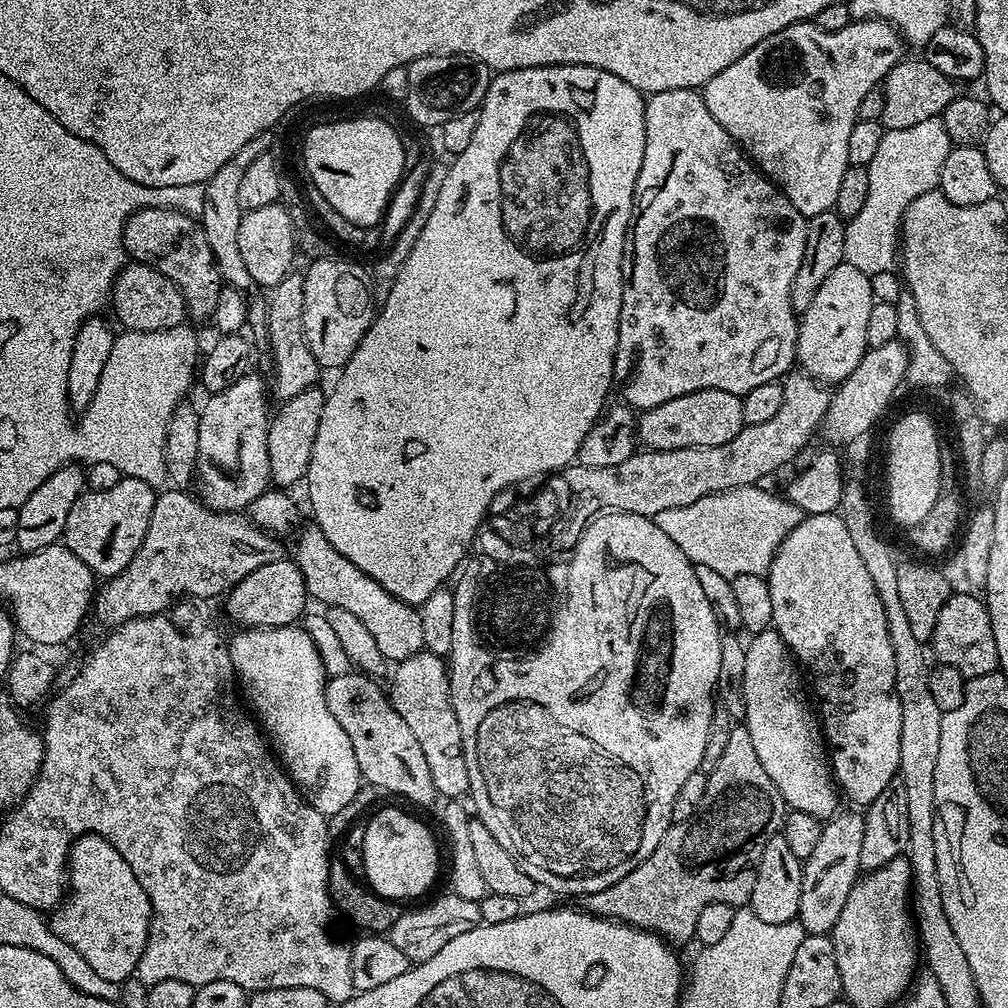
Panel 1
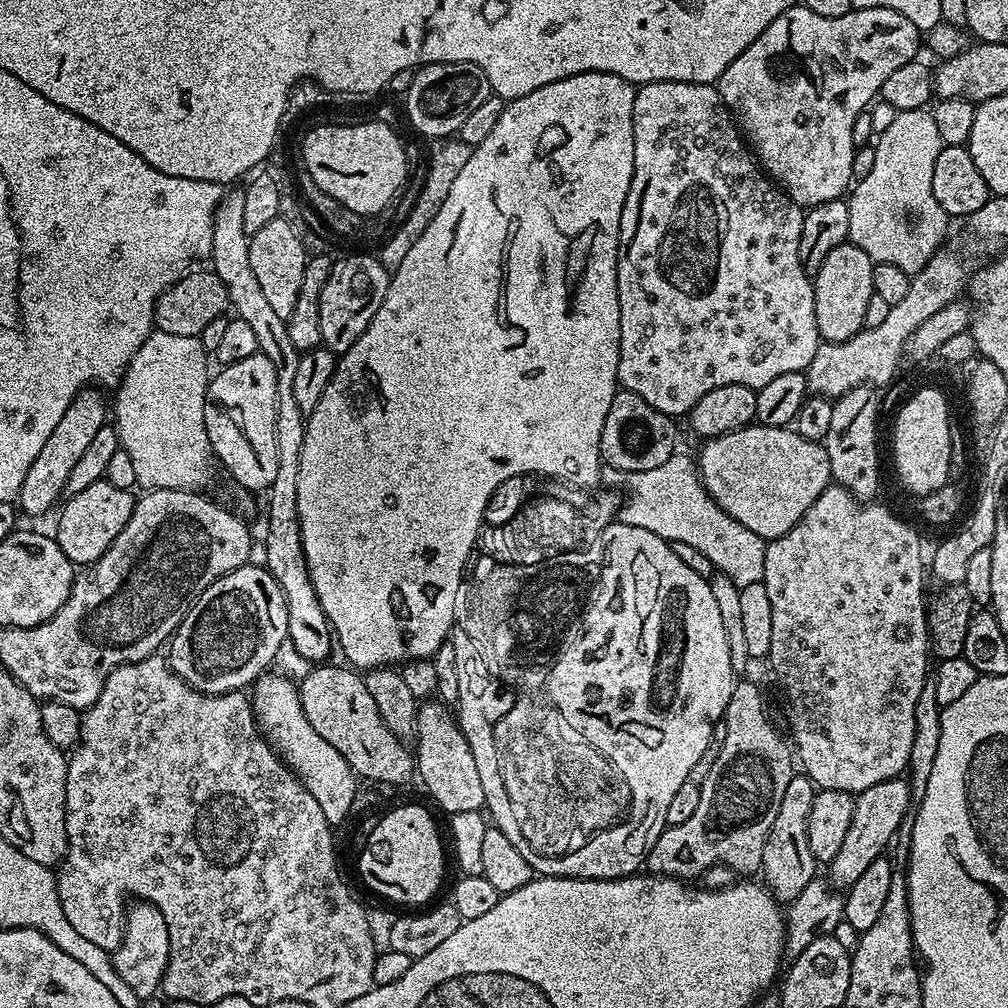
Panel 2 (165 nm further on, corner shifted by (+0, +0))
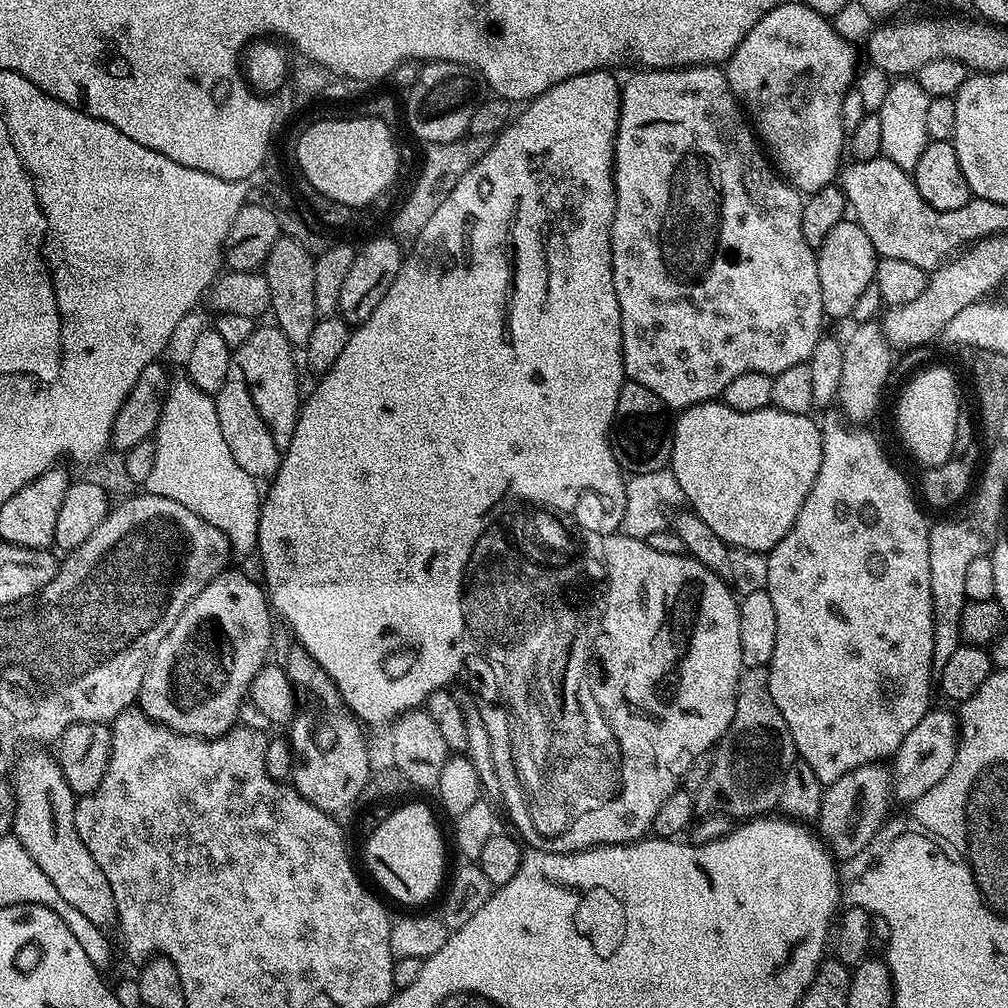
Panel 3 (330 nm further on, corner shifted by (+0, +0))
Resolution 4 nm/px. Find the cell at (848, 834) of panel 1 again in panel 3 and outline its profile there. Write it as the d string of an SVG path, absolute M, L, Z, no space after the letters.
M933 707L924 715L922 722L918 722L918 726L914 726L914 730L910 730L910 734L906 734L902 746L898 746L896 755L891 761L893 797L897 801L901 800L904 806L911 806L915 800L922 798L922 794L926 794L926 790L938 786L938 782L942 782L942 778L946 778L950 766L954 766L957 743L957 713Z

